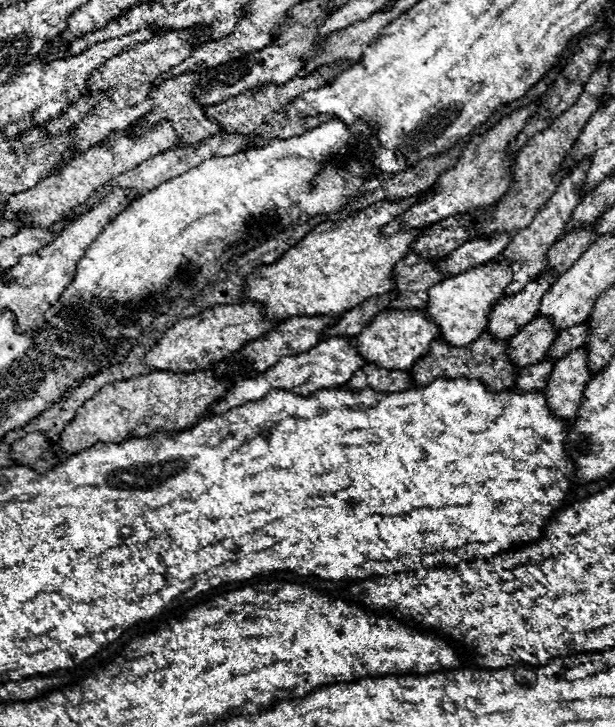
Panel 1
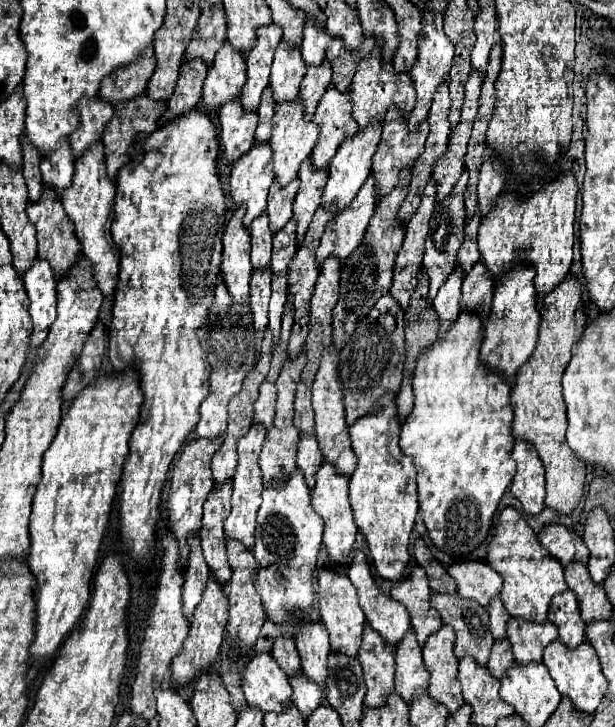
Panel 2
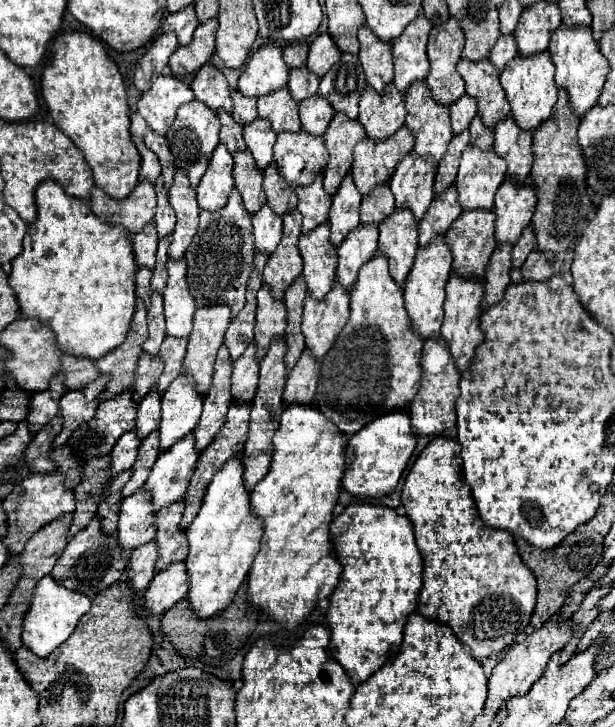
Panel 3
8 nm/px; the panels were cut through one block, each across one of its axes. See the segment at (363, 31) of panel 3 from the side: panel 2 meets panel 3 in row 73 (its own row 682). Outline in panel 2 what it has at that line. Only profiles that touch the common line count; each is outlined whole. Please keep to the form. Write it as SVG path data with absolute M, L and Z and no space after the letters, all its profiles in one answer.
M368 624L364 628L364 640L358 650L358 660L362 664L366 682L366 708L382 708L388 694L394 690L394 650L382 642L380 634Z

